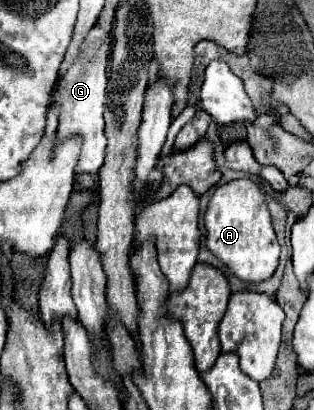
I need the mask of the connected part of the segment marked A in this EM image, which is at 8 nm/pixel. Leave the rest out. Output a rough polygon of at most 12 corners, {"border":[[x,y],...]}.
{"border":[[250,178],[216,188],[206,242],[240,280],[276,272],[280,244]]}

